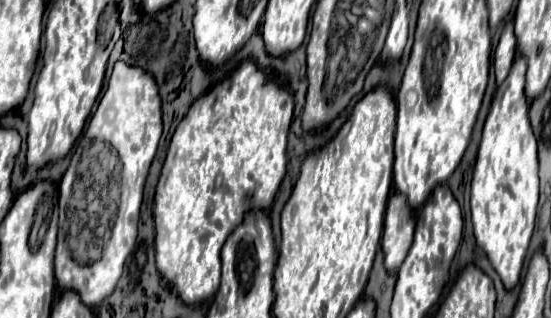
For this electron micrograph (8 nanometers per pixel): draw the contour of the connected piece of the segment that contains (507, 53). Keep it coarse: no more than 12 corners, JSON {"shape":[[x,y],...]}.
{"shape":[[506,22],[494,52],[498,84],[508,76],[516,56],[512,22]]}

